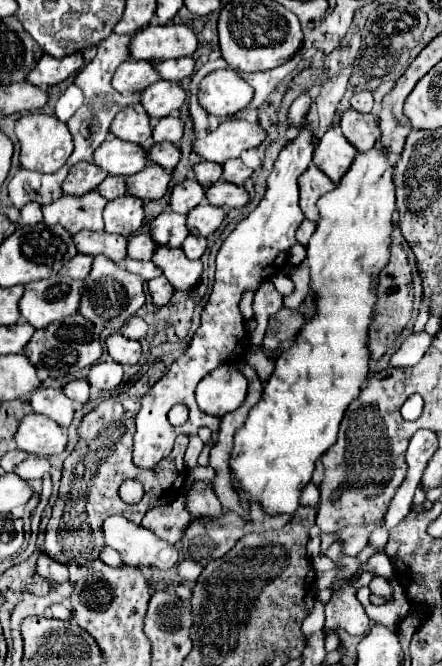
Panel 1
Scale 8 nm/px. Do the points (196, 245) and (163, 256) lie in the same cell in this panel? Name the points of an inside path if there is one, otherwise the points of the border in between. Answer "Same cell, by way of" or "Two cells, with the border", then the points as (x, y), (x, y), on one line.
Two cells, with the border (181, 248), (181, 250), (184, 250), (184, 253), (186, 254), (186, 257), (188, 257), (188, 259), (201, 259)

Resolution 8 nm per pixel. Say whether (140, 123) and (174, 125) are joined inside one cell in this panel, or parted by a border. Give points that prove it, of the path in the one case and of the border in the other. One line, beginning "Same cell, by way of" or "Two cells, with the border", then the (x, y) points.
Two cells, with the border (153, 123), (152, 139), (155, 142)

